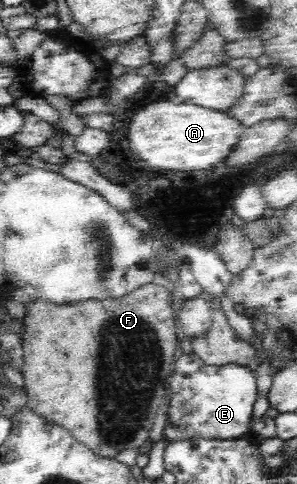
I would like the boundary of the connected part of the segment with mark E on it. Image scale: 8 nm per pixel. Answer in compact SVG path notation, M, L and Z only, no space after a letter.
M178 353L169 382L170 407L163 440L207 438L225 441L250 436L251 413L259 398L256 376L251 370L236 364L209 366L195 353Z

